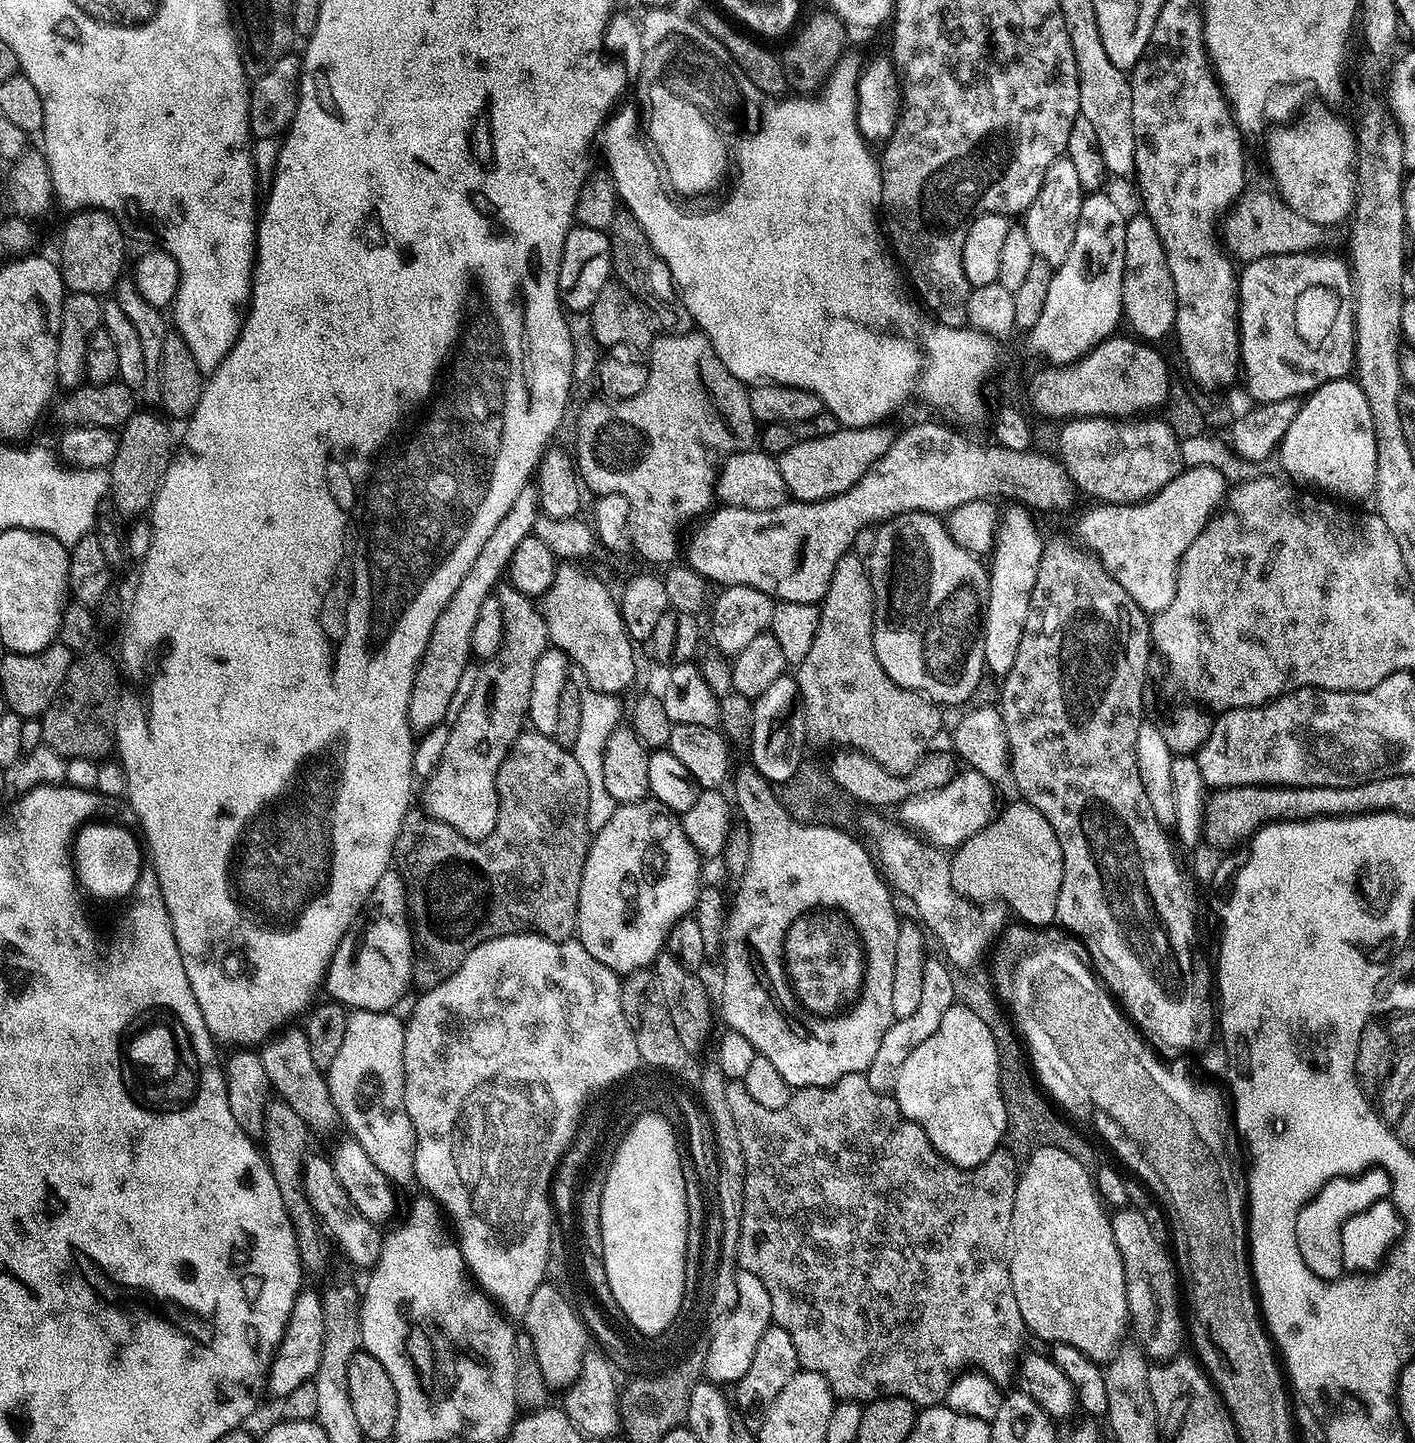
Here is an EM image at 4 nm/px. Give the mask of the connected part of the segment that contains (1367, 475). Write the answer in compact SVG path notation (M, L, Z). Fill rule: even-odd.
M1352 378L1335 380L1311 393L1281 439L1279 456L1281 466L1293 476L1289 477L1301 485L1325 488L1340 496L1371 497L1376 490L1376 436L1359 383Z

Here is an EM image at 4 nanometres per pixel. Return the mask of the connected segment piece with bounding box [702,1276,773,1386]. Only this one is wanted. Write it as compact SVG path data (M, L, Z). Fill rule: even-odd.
M740 1276L740 1308L720 1324L720 1332L716 1332L716 1340L712 1340L706 1346L703 1353L703 1375L711 1383L717 1386L732 1386L737 1380L750 1370L750 1362L754 1358L754 1350L762 1339L762 1330L773 1323L772 1307L770 1306L770 1294L766 1294L766 1288L760 1286L759 1280L753 1276Z

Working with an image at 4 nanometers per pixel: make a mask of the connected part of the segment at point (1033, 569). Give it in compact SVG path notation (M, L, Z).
M1012 506L1004 517L999 517L994 528L994 543L990 548L992 565L986 568L986 603L982 608L982 627L984 629L984 663L987 671L1003 678L1014 666L1014 654L1022 638L1026 614L1034 578L1038 574L1038 562L1042 558L1044 544L1036 533L1036 524L1032 521L1033 513L1024 506Z

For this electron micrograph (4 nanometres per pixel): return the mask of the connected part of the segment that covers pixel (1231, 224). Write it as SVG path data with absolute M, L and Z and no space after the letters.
M1272 190L1245 191L1232 205L1222 226L1222 238L1226 243L1227 251L1240 262L1299 252L1319 253L1327 249L1324 247L1332 240L1328 232L1331 231L1325 225L1310 222L1310 218L1302 218L1302 214L1290 210L1290 206L1286 206L1279 195Z

